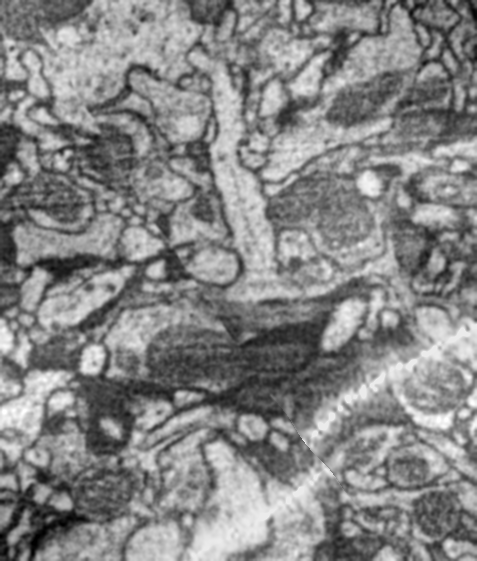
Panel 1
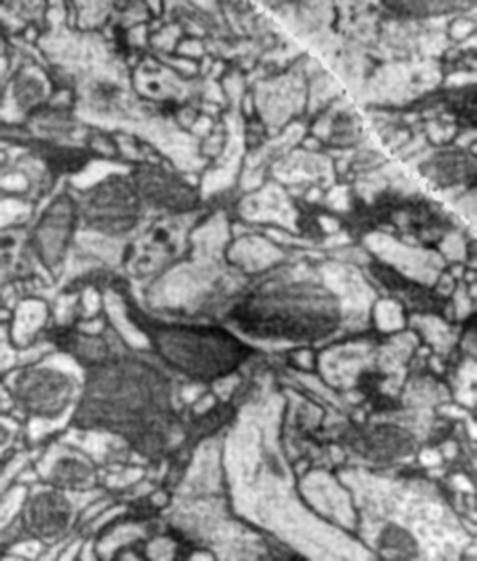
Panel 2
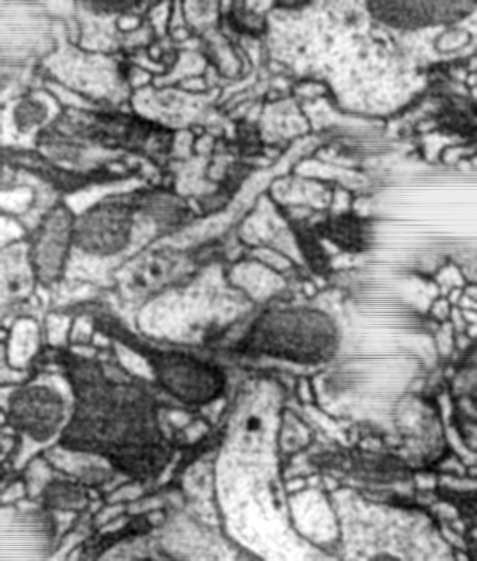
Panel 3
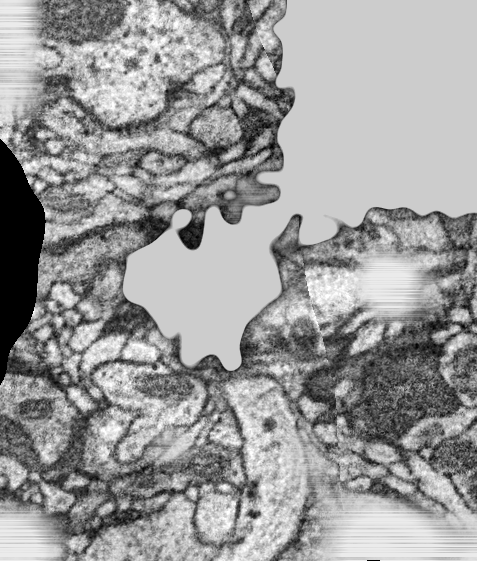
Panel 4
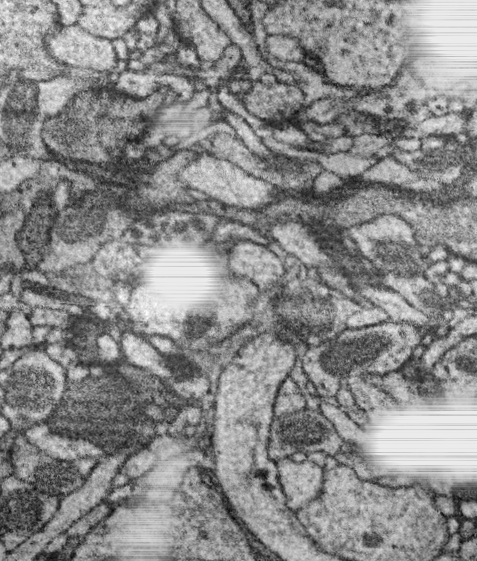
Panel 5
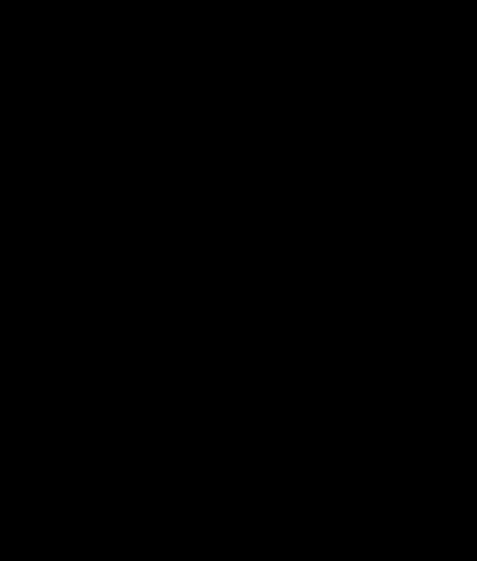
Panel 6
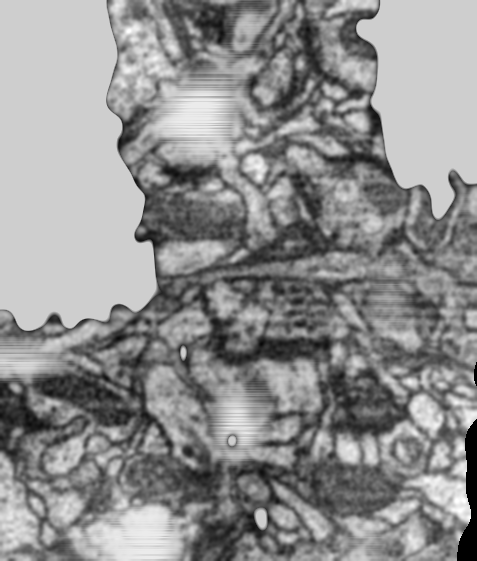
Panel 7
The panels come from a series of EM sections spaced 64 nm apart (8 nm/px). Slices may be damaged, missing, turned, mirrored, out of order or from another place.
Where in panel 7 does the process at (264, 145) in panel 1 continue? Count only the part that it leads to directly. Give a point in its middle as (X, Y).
(256, 165)

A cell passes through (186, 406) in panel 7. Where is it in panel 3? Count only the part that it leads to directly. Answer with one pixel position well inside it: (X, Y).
(254, 507)

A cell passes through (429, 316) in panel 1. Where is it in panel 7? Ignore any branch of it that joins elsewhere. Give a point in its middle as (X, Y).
(427, 414)

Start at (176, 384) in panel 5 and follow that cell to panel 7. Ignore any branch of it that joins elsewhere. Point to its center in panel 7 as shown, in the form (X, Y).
(274, 456)

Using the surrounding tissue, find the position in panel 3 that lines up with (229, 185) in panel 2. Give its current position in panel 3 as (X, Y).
(228, 207)

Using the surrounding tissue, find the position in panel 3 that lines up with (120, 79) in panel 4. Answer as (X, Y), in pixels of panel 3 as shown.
(375, 68)

